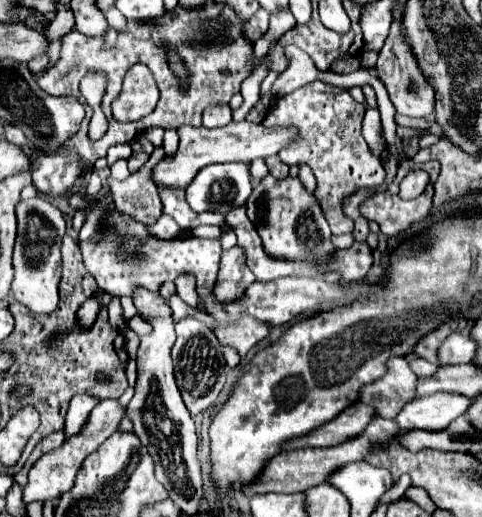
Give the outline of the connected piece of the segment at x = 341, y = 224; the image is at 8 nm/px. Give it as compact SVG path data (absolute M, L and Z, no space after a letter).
M314 81L284 97L278 97L262 121L264 125L298 127L297 141L280 150L278 157L286 165L308 165L311 168L317 181L314 195L334 235L354 231L354 221L342 213L342 199L350 197L360 187L374 189L384 183L384 167L380 159L370 153L360 133L362 113L362 105L354 101L346 89L336 89L322 81Z

